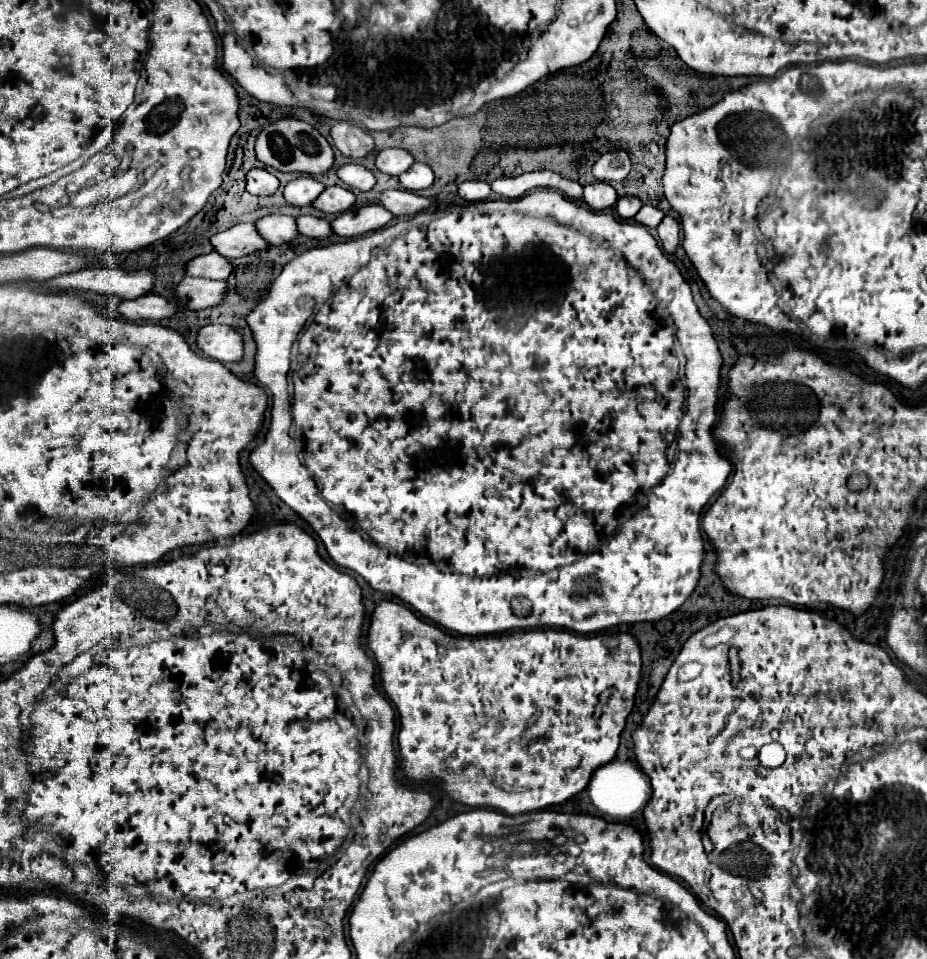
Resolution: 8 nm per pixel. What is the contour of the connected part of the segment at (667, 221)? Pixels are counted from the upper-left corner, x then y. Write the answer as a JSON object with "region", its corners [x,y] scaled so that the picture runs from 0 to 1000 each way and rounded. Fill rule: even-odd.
{"region":[[[716,225],[716,229],[710,236],[710,246],[712,246],[714,259],[725,265],[729,261],[731,252],[734,252],[734,236],[731,236],[731,231],[725,225]]]}

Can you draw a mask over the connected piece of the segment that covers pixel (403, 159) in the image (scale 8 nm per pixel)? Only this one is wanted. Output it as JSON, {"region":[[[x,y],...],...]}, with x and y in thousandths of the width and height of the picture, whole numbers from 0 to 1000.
{"region":[[[416,154],[406,161],[406,175],[414,181],[434,181],[440,173],[444,173],[447,165],[442,158],[434,154]]]}

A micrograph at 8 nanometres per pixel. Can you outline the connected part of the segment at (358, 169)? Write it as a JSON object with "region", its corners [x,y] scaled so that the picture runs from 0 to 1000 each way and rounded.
{"region":[[[380,169],[369,171],[369,173],[365,173],[362,181],[371,192],[375,192],[380,196],[386,196],[386,198],[401,198],[401,194],[406,192],[403,181],[388,171],[380,171]]]}

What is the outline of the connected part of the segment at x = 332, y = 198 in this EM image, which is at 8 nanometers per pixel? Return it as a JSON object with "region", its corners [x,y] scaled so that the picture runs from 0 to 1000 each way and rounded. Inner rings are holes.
{"region":[[[358,194],[358,196],[352,196],[337,211],[337,215],[345,221],[352,221],[352,223],[369,223],[375,217],[380,217],[382,211],[384,211],[384,204],[378,198],[373,198],[369,194]]]}

